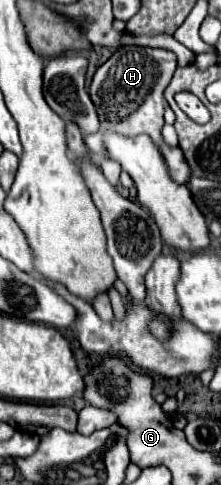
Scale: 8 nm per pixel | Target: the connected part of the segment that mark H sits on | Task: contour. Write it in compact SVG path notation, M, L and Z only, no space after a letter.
M122 46L96 70L90 86L90 98L98 110L102 130L110 130L122 136L138 136L140 132L148 134L152 142L158 146L158 150L162 150L162 156L166 158L166 166L170 170L170 178L174 178L174 182L178 184L186 184L190 178L190 170L182 152L174 152L178 148L166 146L166 142L162 142L162 126L164 126L162 94L170 84L174 70L176 70L176 58L170 50Z

